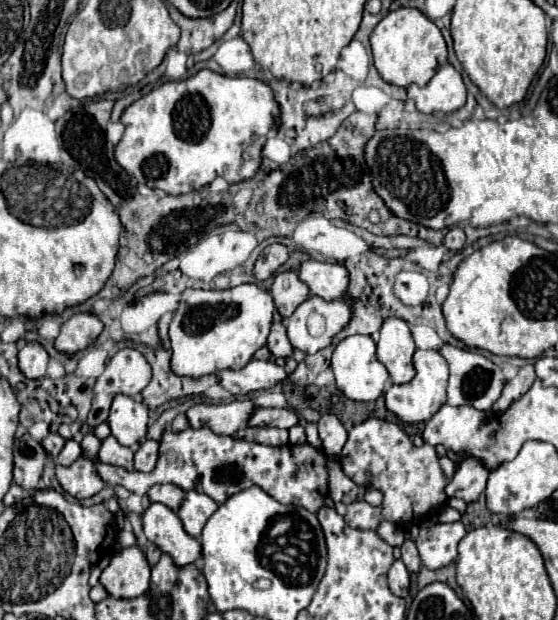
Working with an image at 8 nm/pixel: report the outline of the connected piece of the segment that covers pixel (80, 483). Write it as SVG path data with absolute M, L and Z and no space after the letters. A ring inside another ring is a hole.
M86 457L76 459L70 467L58 465L56 479L62 485L62 489L76 499L88 499L106 487L106 483L102 481L94 467L94 461Z

